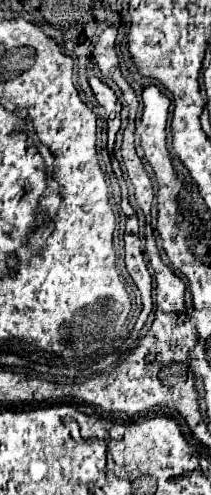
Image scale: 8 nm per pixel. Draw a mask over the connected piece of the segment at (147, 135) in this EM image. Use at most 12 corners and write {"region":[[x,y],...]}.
{"region":[[142,93],[140,147],[154,173],[176,173],[166,147],[170,99]]}

